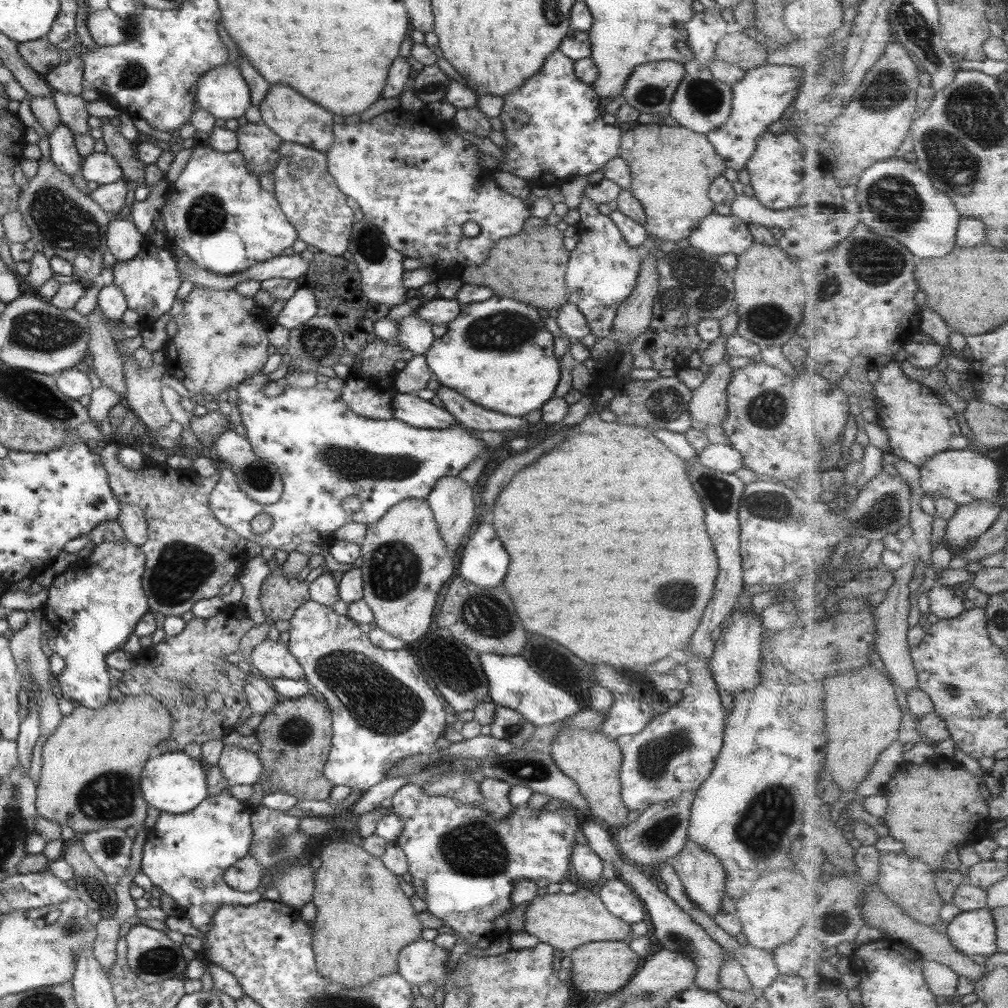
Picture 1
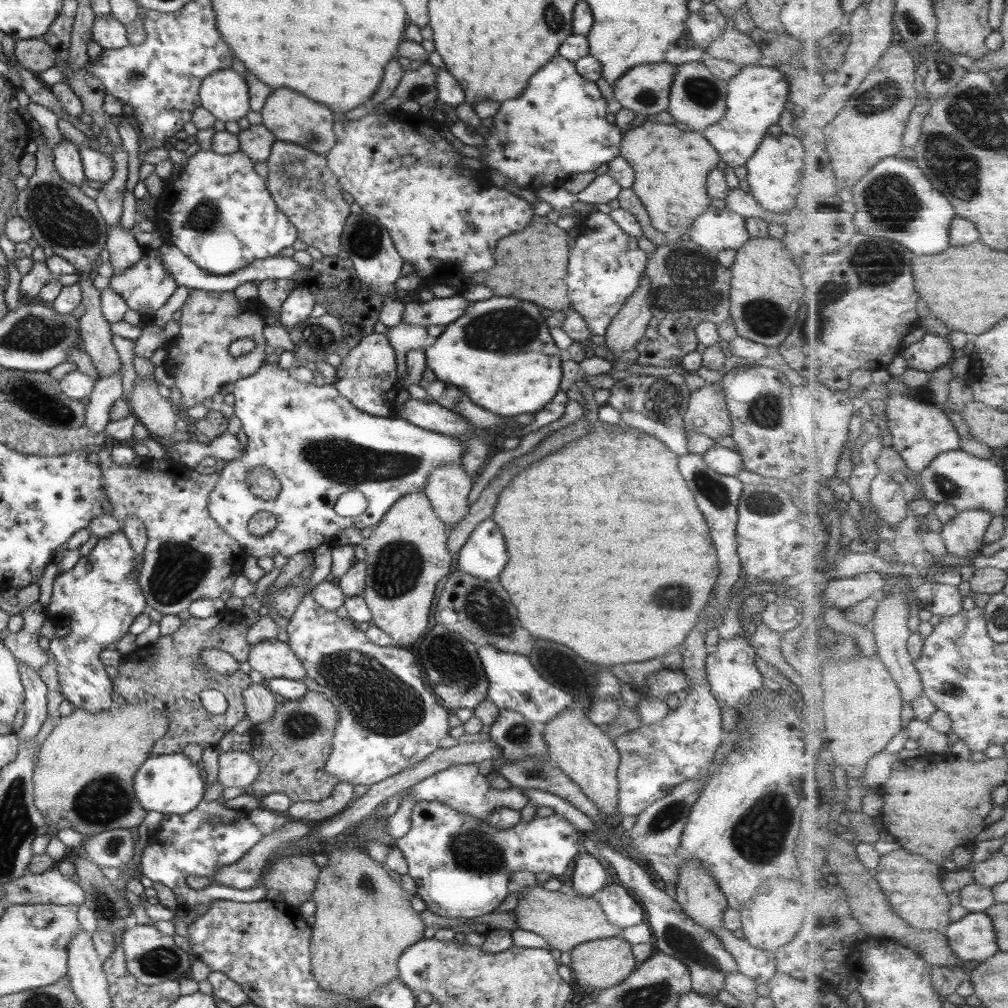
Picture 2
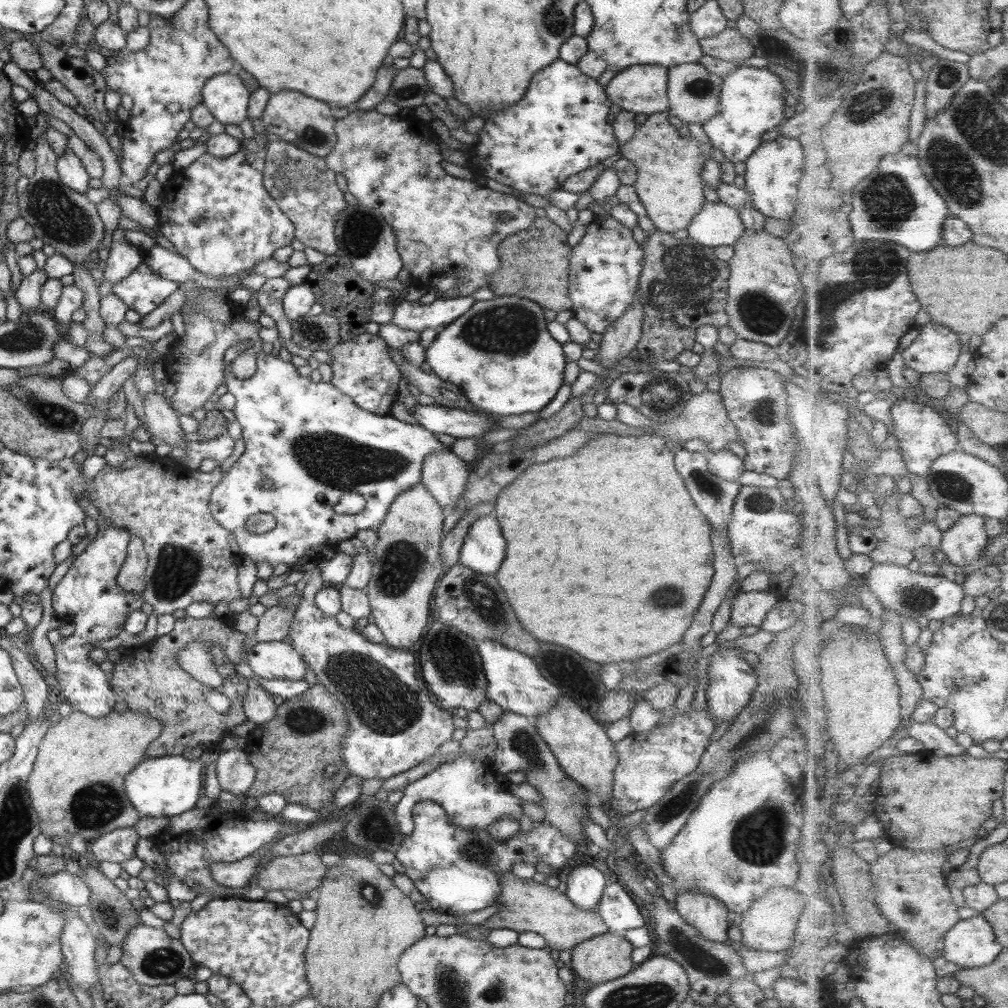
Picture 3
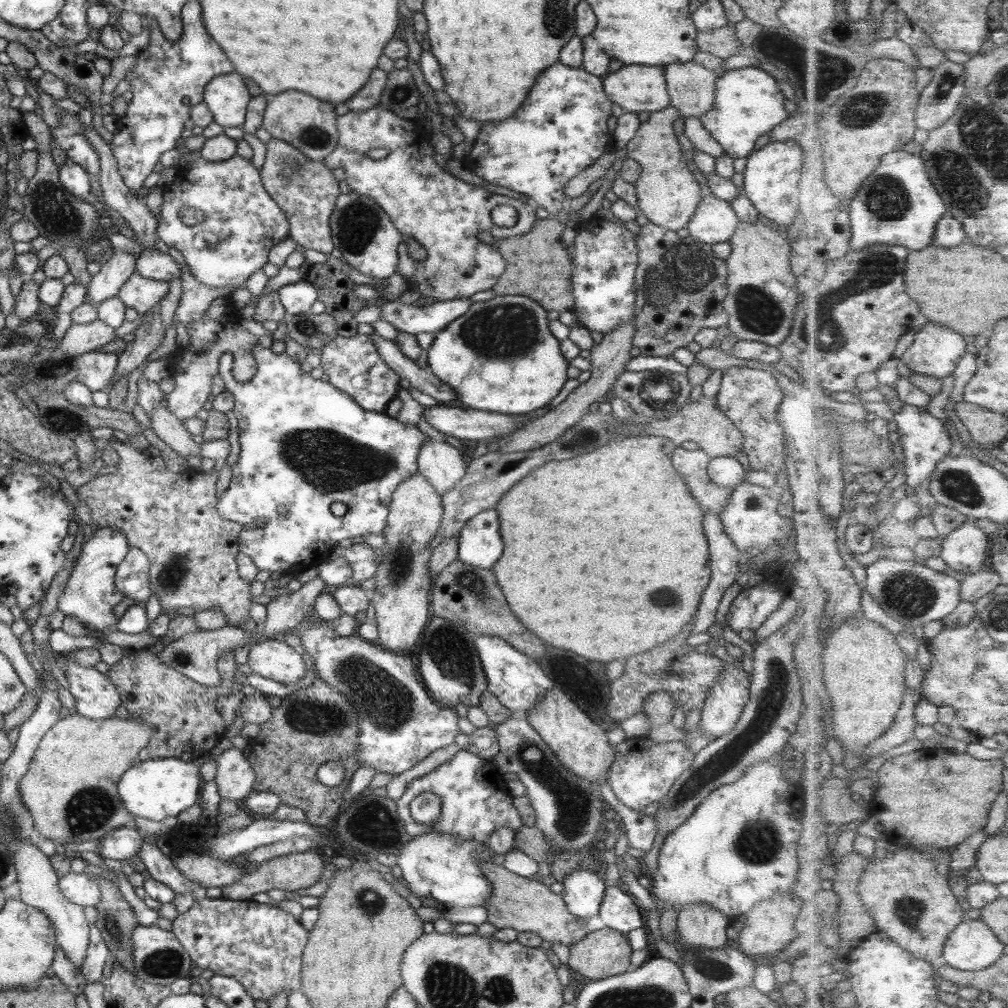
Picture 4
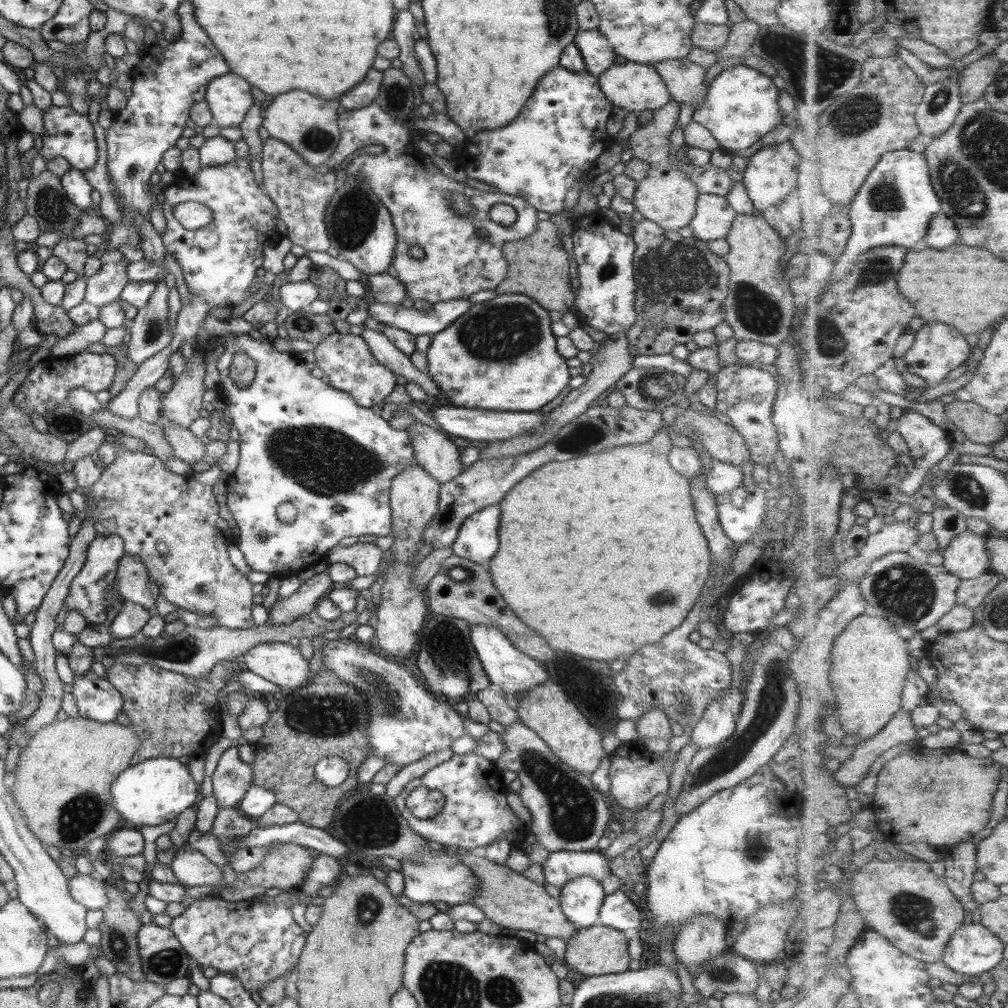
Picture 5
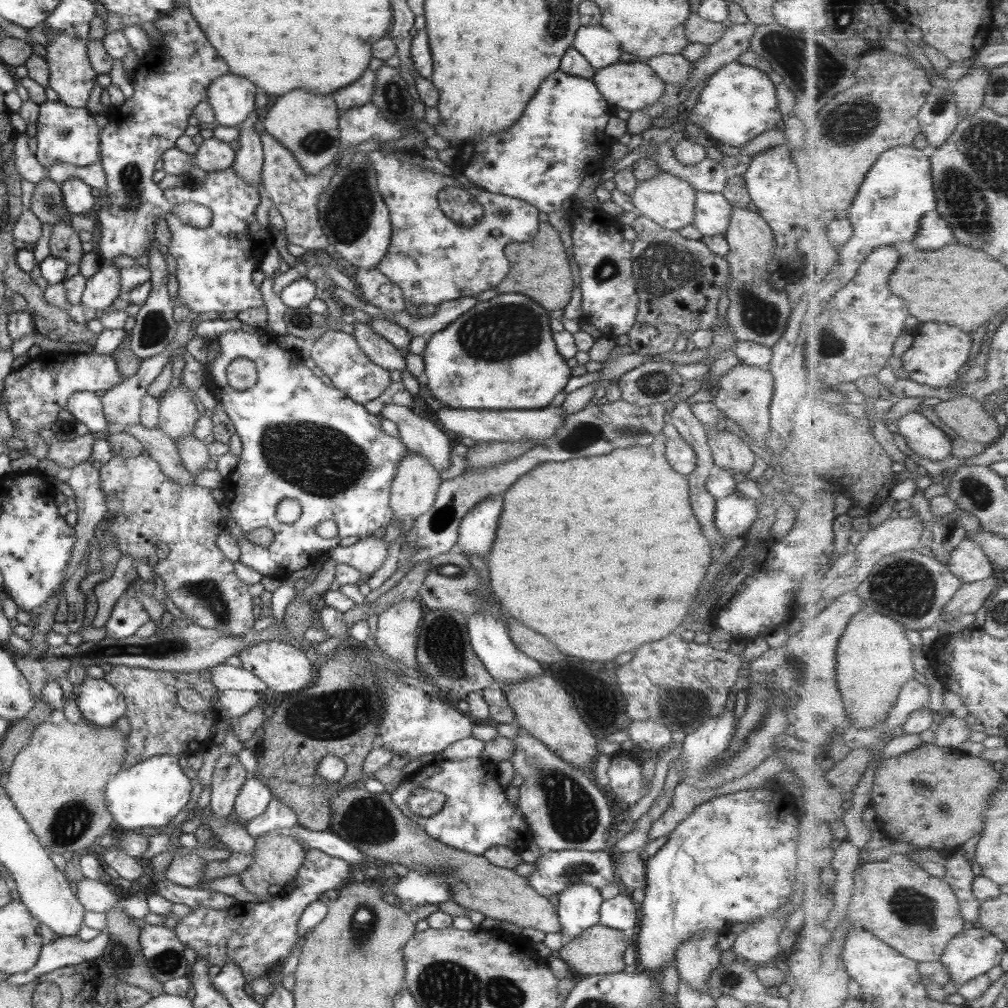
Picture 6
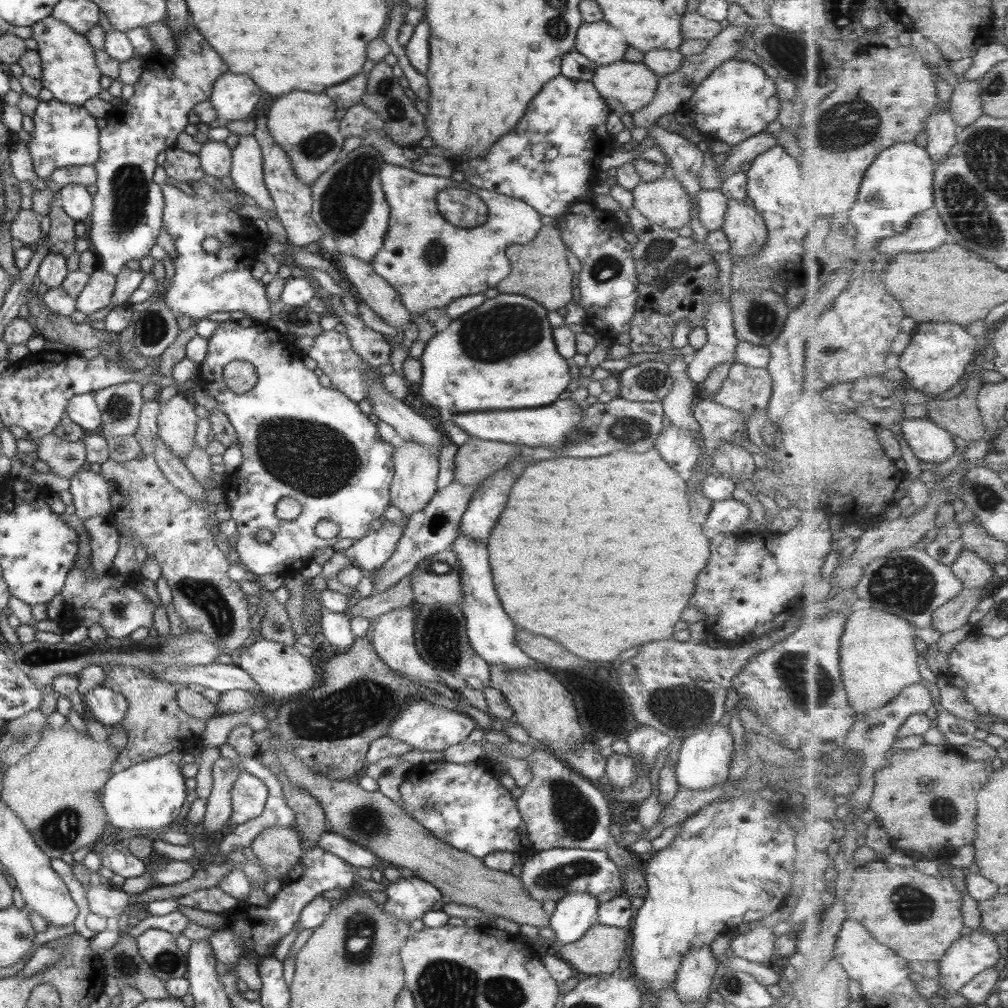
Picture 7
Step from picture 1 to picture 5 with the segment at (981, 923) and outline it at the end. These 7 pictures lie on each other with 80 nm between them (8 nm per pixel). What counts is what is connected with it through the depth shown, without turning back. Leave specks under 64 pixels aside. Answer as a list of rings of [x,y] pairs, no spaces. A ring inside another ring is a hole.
[[[977,919],[954,933],[944,952],[945,964],[961,974],[986,974],[1003,961],[1005,943]]]

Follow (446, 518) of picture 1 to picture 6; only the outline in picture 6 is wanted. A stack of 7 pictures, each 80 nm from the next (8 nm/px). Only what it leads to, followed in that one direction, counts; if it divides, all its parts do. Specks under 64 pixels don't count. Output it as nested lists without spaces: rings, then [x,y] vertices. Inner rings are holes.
[[[383,404],[380,413],[395,424],[401,444],[426,458],[438,474],[449,464],[449,438],[433,422],[417,416],[411,407],[396,404]]]

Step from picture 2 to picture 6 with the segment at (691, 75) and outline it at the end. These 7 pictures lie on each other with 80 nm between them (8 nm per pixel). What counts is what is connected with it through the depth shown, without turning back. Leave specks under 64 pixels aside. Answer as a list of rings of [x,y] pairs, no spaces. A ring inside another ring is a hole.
[[[659,54],[647,58],[644,63],[664,83],[675,85],[678,89],[684,87],[692,69],[690,62],[680,54]]]

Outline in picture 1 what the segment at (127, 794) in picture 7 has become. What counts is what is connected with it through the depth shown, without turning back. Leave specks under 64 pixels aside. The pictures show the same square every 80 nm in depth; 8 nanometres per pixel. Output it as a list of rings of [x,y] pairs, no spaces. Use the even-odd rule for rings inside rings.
[[[183,752],[154,753],[141,769],[139,790],[149,807],[167,814],[183,814],[208,796],[205,776],[206,769],[197,758],[190,758]]]

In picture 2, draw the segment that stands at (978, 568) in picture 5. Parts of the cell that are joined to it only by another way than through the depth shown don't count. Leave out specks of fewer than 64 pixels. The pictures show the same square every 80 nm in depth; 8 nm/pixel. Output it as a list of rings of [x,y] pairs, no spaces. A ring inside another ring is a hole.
[[[988,510],[959,511],[959,514],[944,525],[940,532],[947,552],[954,555],[959,562],[980,554],[985,543],[985,533],[994,518],[994,514]]]

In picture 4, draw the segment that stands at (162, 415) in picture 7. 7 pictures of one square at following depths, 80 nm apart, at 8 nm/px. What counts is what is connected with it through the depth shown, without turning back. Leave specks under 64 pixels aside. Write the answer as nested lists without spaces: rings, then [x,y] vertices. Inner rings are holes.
[[[238,311],[223,313],[217,319],[211,319],[205,313],[186,327],[186,332],[190,336],[189,344],[183,349],[176,349],[179,365],[174,365],[172,359],[167,359],[168,372],[173,378],[174,387],[171,392],[163,396],[165,408],[168,408],[169,413],[179,421],[196,418],[197,412],[203,409],[203,402],[210,394],[211,378],[217,374],[218,360],[223,352],[232,354],[231,372],[237,382],[247,382],[256,373],[256,362],[250,353],[250,348],[257,343],[257,336],[241,329],[238,325],[240,319]]]

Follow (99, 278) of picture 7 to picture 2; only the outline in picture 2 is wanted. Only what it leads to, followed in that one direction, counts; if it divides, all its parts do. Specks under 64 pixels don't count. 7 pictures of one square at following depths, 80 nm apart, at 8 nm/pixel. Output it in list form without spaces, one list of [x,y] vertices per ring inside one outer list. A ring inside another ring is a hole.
[[[119,224],[108,231],[105,249],[113,273],[121,273],[141,258],[142,247],[133,238],[134,230],[121,229]]]

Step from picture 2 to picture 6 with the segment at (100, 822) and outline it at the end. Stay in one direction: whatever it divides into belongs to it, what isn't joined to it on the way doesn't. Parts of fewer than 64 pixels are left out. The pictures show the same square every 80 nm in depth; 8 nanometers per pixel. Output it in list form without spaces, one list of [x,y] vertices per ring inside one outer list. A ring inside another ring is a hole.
[[[49,720],[39,723],[34,727],[29,742],[15,756],[2,786],[15,810],[29,825],[29,830],[37,837],[38,843],[48,852],[60,855],[72,852],[79,855],[94,850],[98,838],[113,822],[105,806],[104,790],[107,781],[120,771],[127,752],[127,742],[118,730],[94,725],[95,727],[89,727],[83,720],[77,724],[67,720],[57,725]]]

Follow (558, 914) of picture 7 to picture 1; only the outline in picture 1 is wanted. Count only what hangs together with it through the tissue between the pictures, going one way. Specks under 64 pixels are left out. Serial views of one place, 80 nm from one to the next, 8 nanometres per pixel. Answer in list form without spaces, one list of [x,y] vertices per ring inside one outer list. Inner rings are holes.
[[[576,843],[570,858],[571,868],[581,883],[581,886],[594,890],[596,882],[601,878],[602,860],[587,845]]]

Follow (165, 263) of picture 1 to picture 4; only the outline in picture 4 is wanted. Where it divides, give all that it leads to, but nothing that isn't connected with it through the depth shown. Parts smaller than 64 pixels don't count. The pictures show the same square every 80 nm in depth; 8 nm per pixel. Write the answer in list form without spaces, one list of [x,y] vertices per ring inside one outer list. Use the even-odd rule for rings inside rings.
[[[133,272],[129,279],[118,290],[116,297],[127,307],[143,314],[153,309],[167,292],[169,282],[153,281],[141,278]]]

